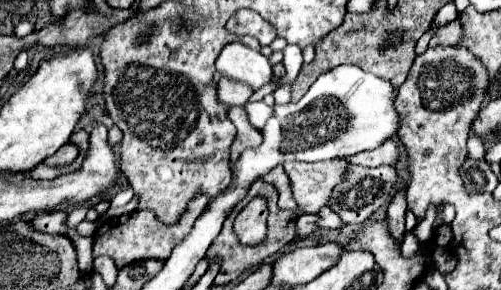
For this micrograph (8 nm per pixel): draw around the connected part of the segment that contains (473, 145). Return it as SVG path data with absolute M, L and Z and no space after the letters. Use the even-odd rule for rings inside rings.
M470 136L467 140L468 157L476 160L485 159L483 142L477 136Z

